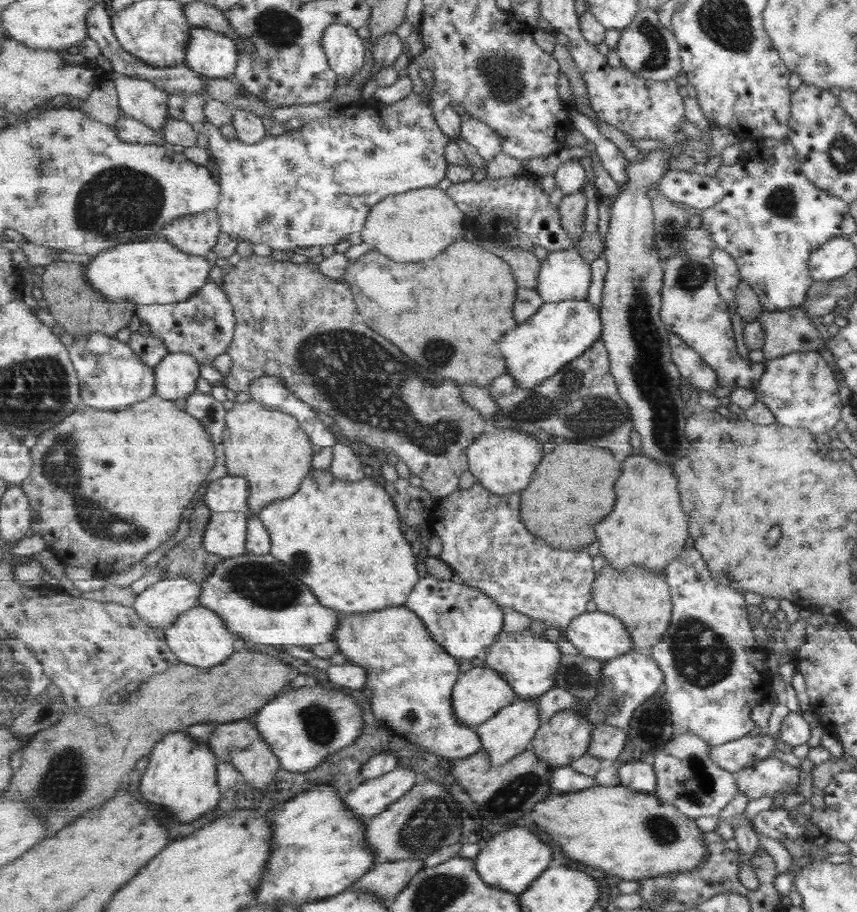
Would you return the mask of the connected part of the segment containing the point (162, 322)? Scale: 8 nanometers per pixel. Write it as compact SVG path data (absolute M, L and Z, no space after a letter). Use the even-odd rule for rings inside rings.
M210 279L186 301L138 305L136 316L148 325L152 334L164 340L170 353L183 352L194 355L201 364L214 365L214 360L225 354L234 341L236 331L234 306L223 287Z

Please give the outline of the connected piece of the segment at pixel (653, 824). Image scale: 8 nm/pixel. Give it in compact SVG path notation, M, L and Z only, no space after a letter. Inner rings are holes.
M621 784L597 785L579 792L552 792L535 805L531 819L543 834L548 833L552 842L557 842L563 848L569 858L603 870L611 876L619 876L623 880L642 881L671 873L687 872L698 869L707 860L703 836L695 828L694 819L655 794L639 792Z

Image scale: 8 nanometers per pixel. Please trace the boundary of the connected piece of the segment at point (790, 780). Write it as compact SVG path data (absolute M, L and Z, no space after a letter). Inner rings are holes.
M769 756L734 773L738 792L750 800L761 796L787 796L796 790L799 782L799 766L793 767Z

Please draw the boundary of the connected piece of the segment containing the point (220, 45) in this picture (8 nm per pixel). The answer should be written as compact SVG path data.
M207 27L192 28L185 62L191 70L207 77L236 82L239 57L235 39Z

